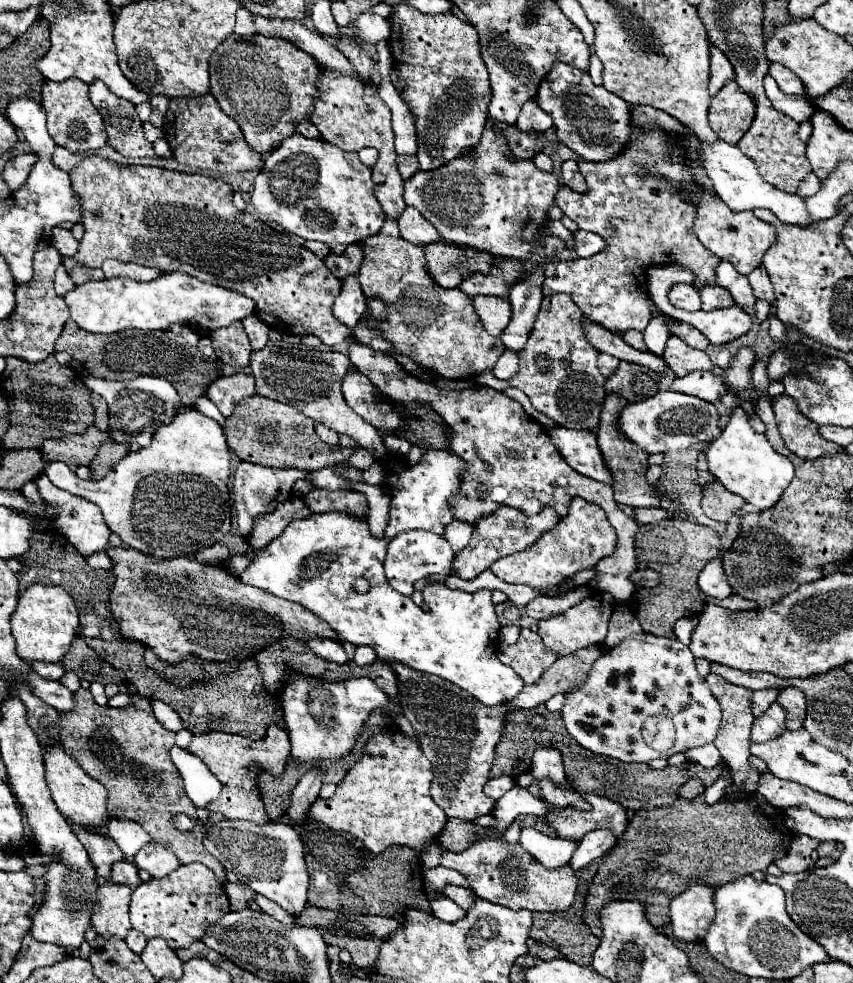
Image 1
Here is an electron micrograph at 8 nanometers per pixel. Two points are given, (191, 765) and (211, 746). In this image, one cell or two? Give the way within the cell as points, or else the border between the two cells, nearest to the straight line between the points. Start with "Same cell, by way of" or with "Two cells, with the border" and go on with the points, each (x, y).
Two cells, with the border (187, 749), (190, 753), (196, 755), (198, 759), (201, 759), (222, 784), (222, 792), (218, 795), (217, 799), (208, 803), (206, 808)

